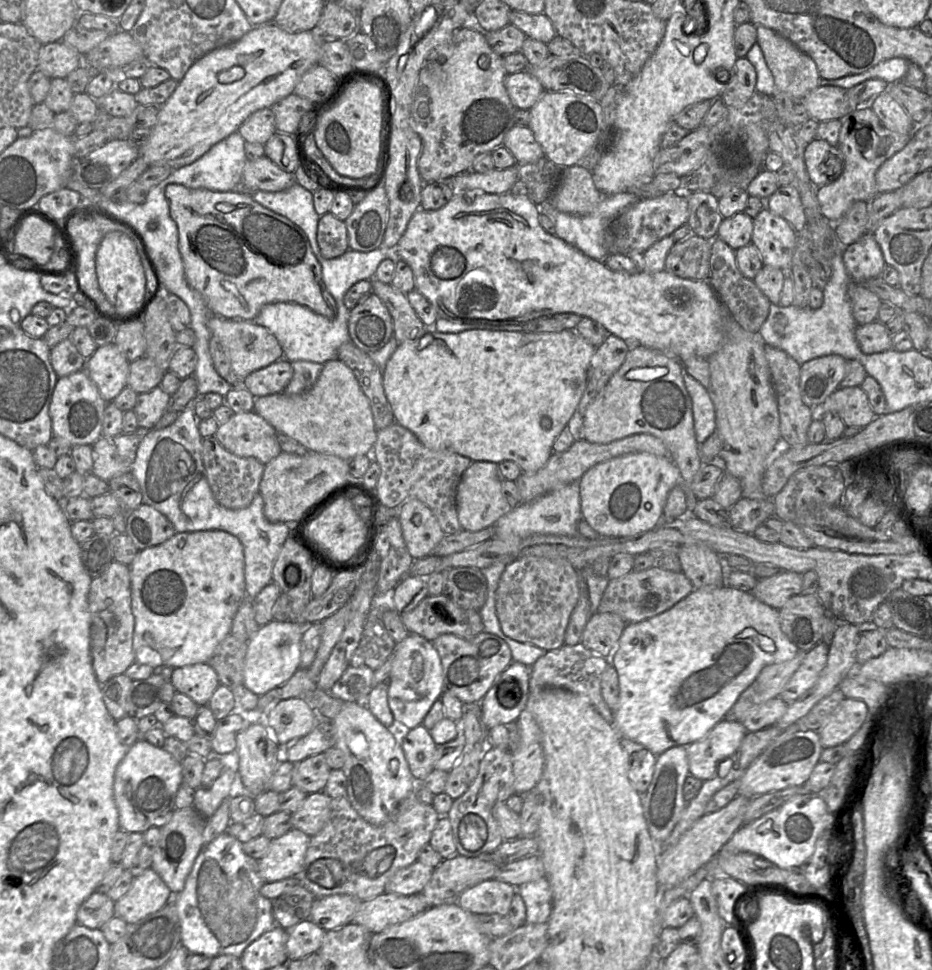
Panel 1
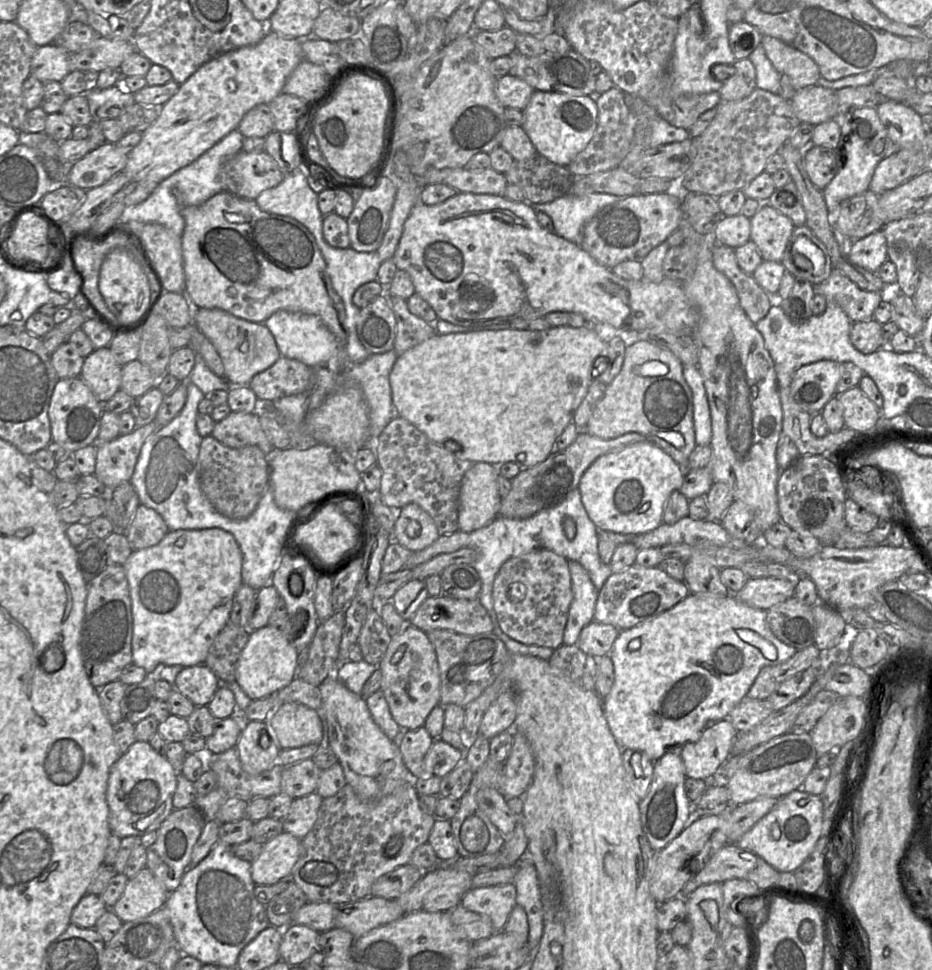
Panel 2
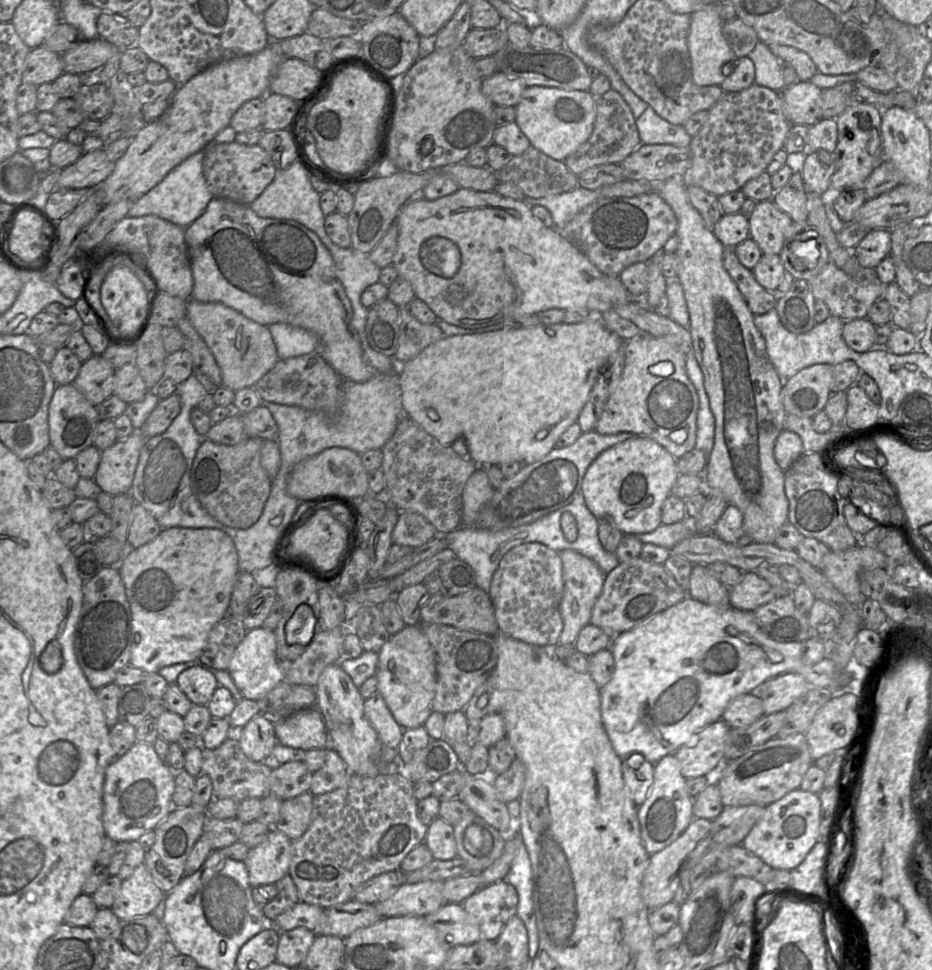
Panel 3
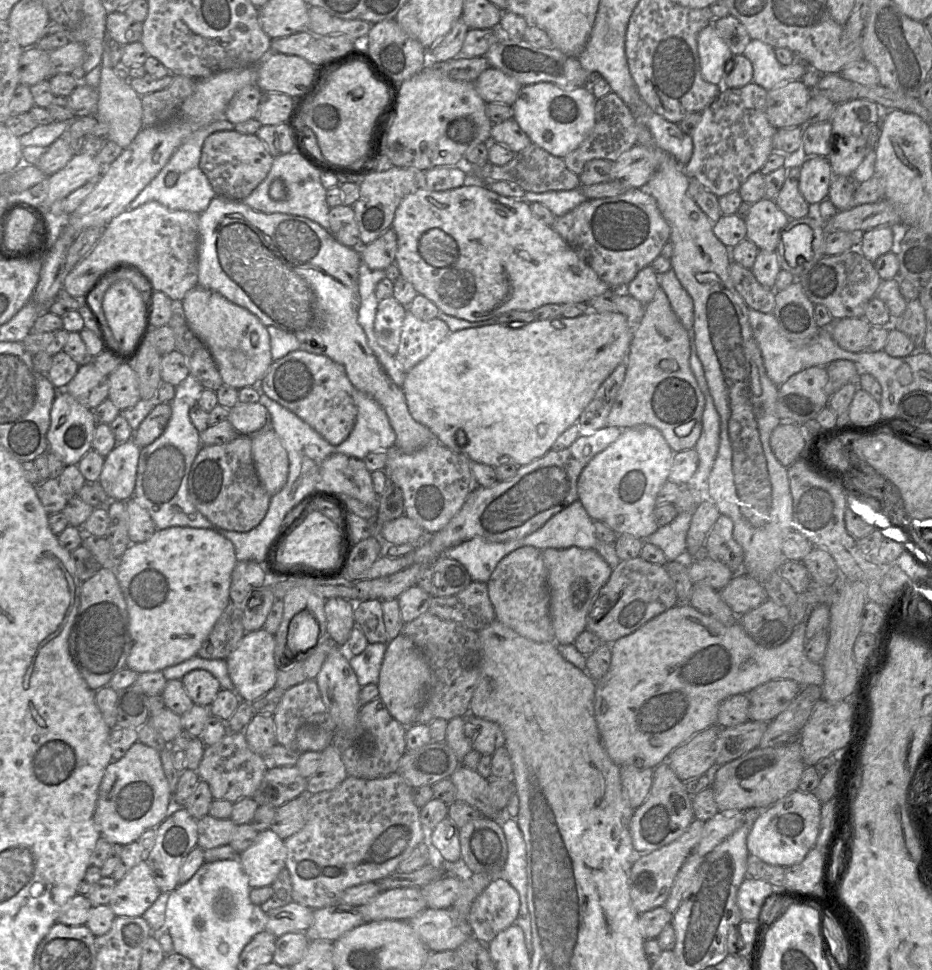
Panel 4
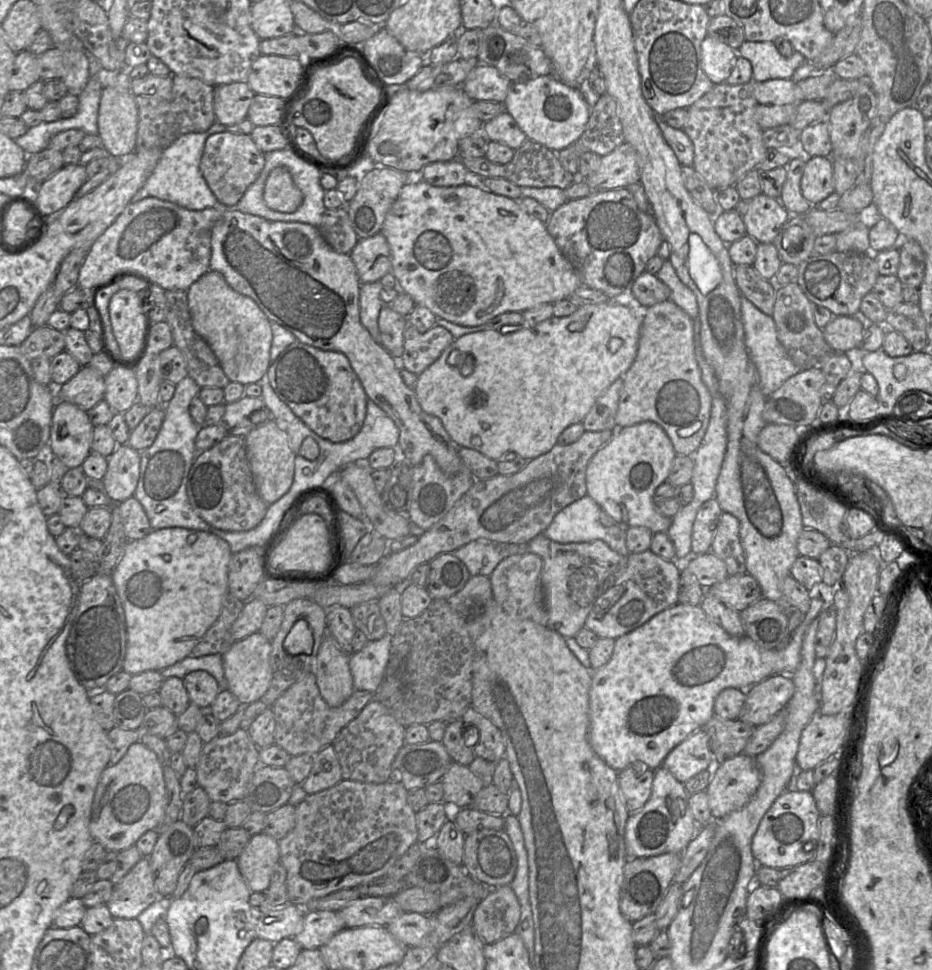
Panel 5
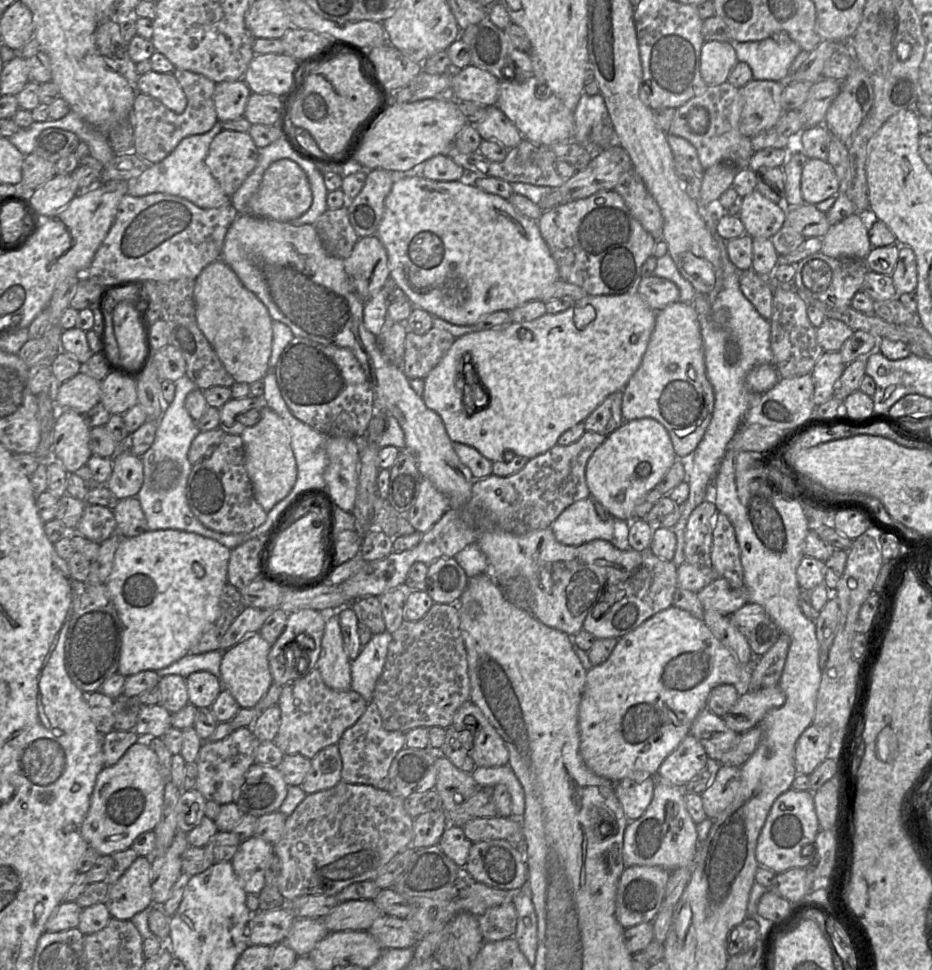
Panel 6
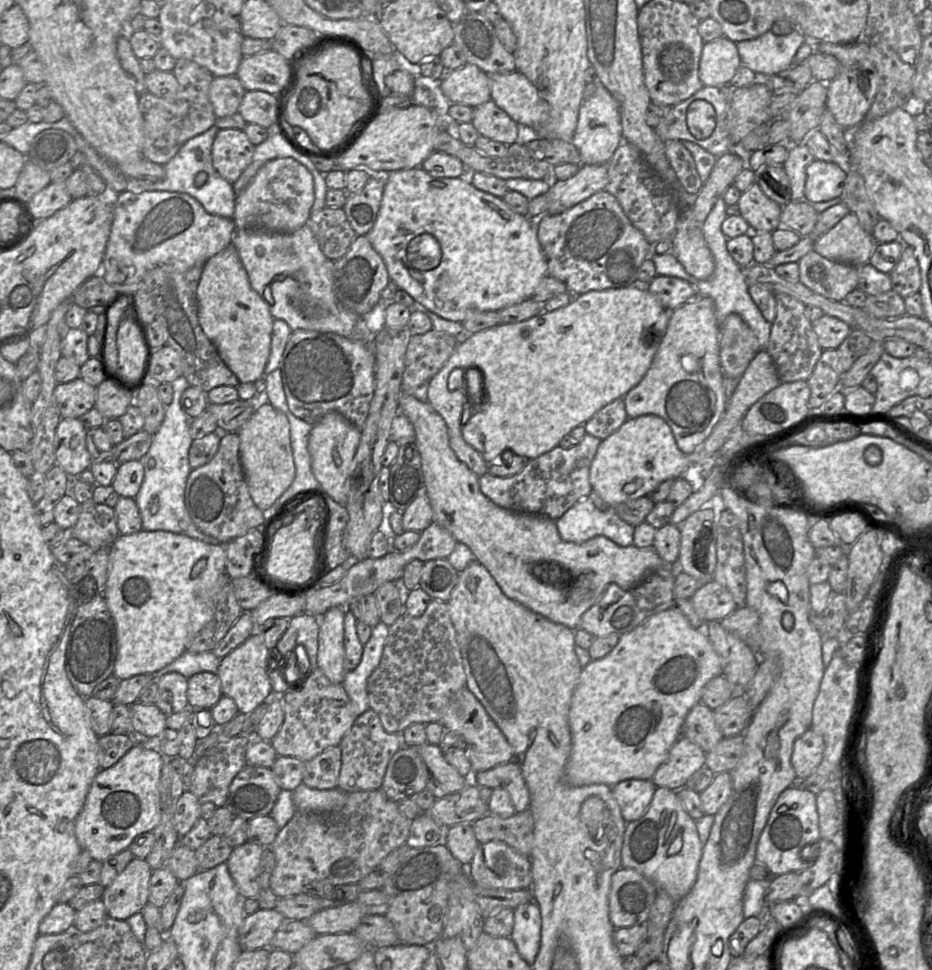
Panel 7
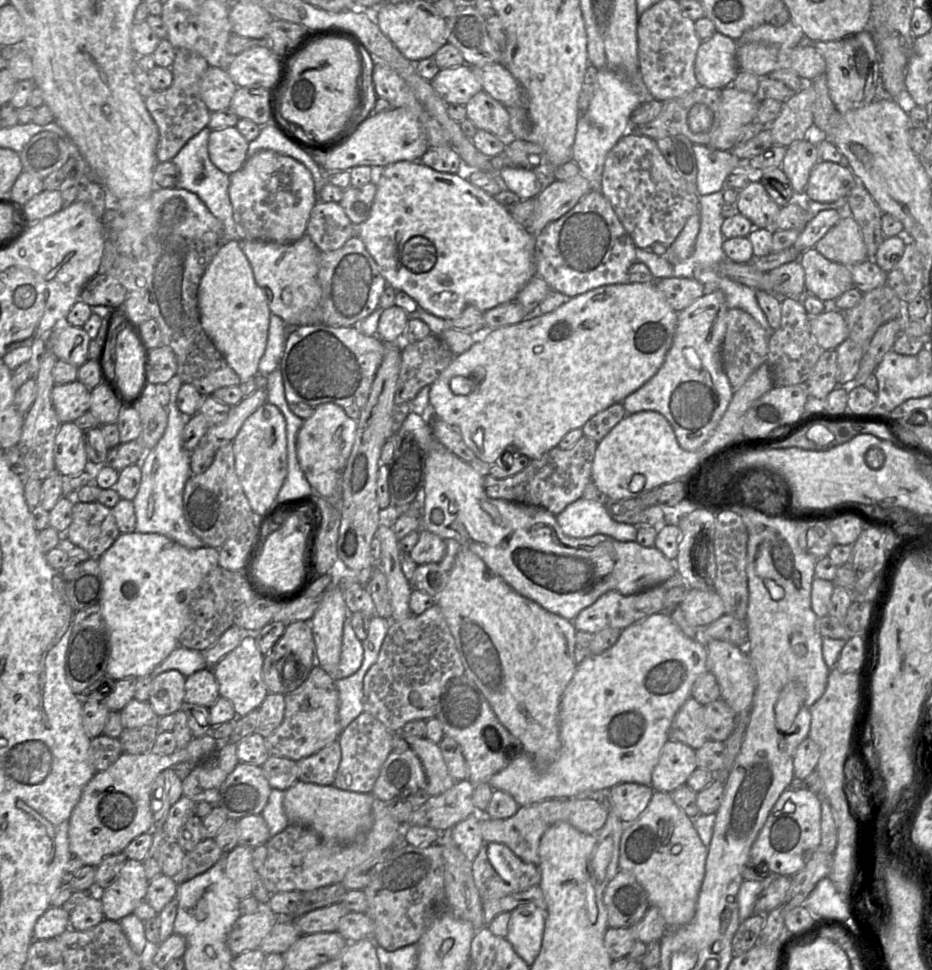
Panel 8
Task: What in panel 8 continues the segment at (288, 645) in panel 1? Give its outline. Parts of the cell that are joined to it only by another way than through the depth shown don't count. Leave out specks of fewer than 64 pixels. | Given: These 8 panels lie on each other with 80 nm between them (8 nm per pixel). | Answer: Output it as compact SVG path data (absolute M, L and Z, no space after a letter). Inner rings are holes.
M247 633L241 643L213 668L219 684L219 694L231 701L237 717L243 717L258 709L269 694L262 676L264 656L256 644L254 633Z

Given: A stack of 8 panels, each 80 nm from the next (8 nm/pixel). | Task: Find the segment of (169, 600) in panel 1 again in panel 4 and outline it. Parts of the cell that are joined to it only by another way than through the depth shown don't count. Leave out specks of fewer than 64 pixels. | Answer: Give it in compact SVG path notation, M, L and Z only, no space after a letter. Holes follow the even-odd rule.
M207 528L157 529L148 540L131 543L115 563L116 577L127 602L132 637L127 667L138 674L162 671L196 656L230 602L232 573L237 562L233 543Z

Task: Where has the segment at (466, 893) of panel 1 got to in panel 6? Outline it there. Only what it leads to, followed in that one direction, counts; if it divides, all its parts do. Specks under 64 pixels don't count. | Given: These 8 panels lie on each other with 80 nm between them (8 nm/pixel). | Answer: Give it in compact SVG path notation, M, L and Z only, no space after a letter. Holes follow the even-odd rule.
M513 903L491 907L477 918L485 941L499 941L514 936L517 913Z

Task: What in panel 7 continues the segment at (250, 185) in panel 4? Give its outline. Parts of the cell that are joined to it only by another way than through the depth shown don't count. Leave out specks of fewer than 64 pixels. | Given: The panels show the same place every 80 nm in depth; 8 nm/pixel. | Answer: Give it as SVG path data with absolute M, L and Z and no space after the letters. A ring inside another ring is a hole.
M219 129L212 145L212 163L216 171L234 184L251 164L255 146L243 130Z

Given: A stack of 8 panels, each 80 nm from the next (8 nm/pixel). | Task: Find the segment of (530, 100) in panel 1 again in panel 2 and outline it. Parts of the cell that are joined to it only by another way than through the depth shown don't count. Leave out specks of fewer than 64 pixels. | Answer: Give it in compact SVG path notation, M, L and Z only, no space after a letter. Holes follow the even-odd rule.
M506 74L496 79L494 91L505 108L523 110L529 103L534 89L523 79Z

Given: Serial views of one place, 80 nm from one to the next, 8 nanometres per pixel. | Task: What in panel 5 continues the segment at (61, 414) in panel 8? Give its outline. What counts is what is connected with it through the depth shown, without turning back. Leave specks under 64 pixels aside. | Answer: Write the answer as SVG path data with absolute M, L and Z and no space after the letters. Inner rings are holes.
M89 365L82 366L66 383L56 388L56 400L70 402L79 408L89 411L97 403L104 400L105 376Z

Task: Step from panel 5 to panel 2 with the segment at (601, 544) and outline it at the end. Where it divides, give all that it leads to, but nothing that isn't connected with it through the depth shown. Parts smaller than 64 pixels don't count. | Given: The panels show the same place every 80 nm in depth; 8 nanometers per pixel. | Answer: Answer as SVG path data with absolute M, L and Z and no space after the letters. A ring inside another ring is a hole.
M568 561L573 599L563 634L563 644L577 644L583 627L594 620L599 591L594 587L587 570L577 561Z

